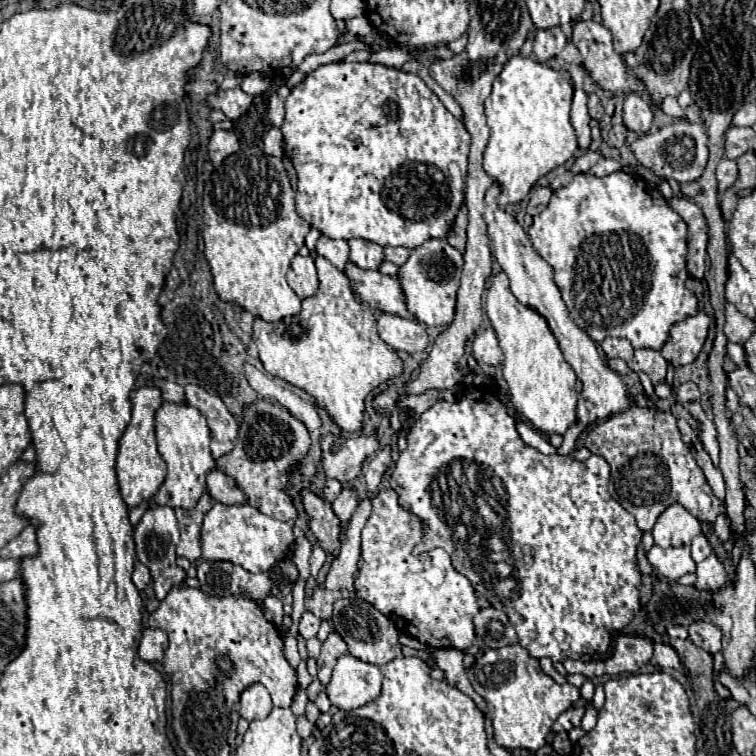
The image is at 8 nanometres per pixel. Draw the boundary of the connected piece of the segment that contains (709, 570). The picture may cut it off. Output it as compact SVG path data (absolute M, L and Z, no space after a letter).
M715 554L707 556L697 564L697 582L699 590L719 590L727 582L727 572Z

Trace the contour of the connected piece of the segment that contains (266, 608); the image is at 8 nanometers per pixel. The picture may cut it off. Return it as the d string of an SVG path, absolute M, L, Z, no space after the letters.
M267 596L263 600L263 612L265 612L265 618L275 624L275 626L281 626L281 620L283 620L283 602L279 596Z

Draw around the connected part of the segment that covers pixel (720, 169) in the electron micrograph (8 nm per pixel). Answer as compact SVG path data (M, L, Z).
M723 158L717 166L717 180L719 180L719 192L725 192L735 180L737 180L737 160Z

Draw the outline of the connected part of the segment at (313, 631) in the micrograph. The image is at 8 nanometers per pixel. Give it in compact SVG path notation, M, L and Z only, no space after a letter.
M303 612L303 616L301 616L301 622L299 622L299 634L307 640L307 638L313 638L313 636L317 636L317 632L319 632L319 624L321 624L321 620L313 614L313 612Z

